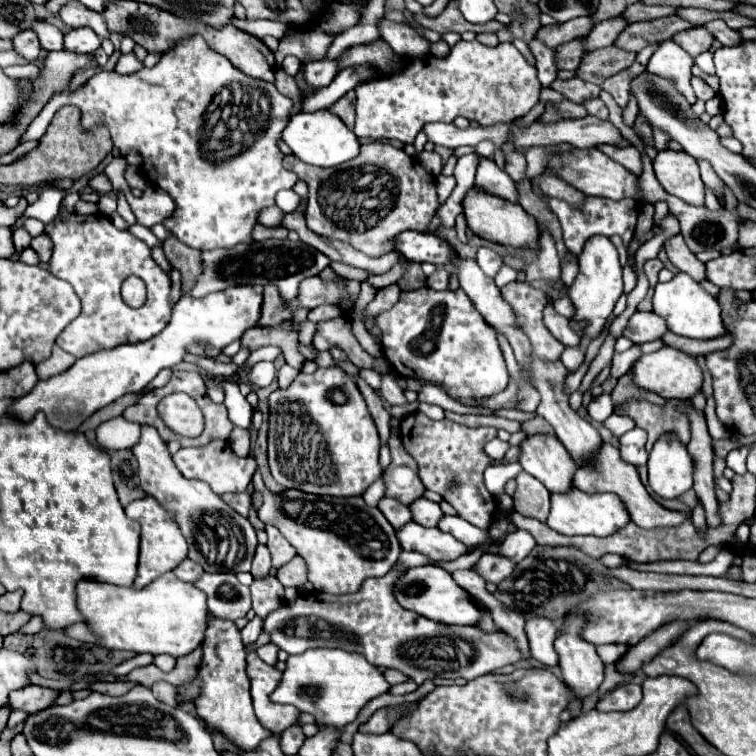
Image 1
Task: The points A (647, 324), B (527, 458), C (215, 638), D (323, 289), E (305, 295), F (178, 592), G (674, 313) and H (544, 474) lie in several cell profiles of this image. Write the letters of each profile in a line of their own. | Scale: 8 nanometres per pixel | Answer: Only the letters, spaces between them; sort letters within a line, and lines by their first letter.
A
B H
C
D E
F
G

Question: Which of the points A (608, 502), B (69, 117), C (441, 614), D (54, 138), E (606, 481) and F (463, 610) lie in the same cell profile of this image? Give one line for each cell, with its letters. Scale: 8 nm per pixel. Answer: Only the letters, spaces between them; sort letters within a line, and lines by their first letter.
A
B D
C F
E

